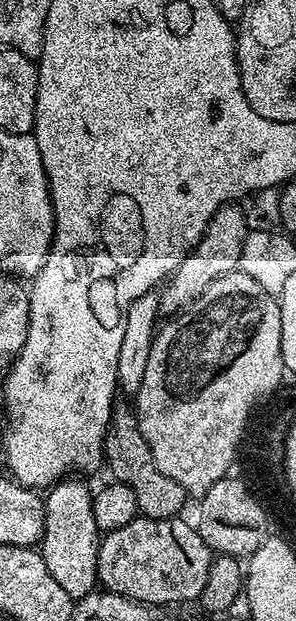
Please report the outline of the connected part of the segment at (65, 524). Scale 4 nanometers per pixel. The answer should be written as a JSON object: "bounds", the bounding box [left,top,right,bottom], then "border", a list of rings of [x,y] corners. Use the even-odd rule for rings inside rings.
{"bounds":[39,480,99,599],"border":[[[62,480],[44,494],[45,533],[39,542],[39,552],[41,558],[47,563],[47,571],[51,571],[51,579],[55,579],[55,583],[59,583],[59,587],[63,587],[63,591],[67,591],[70,599],[86,597],[88,593],[94,592],[99,585],[97,580],[99,530],[93,514],[93,493],[91,489],[85,485],[80,485],[77,481],[80,480]]]}

